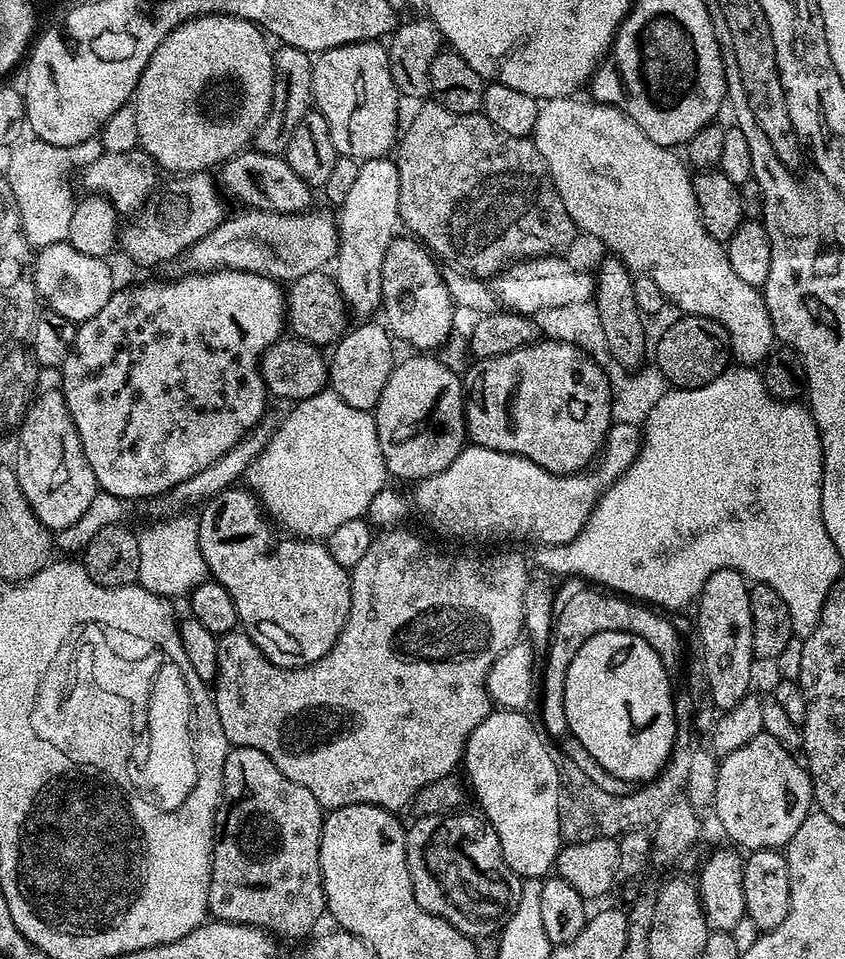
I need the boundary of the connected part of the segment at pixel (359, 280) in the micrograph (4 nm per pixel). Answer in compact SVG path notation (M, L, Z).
M379 157L363 161L353 188L340 205L337 217L338 249L334 279L349 311L368 318L381 307L382 262L400 222L400 179L393 159Z

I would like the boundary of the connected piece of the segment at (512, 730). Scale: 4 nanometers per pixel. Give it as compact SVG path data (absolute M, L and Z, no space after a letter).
M492 710L489 711L488 717L475 728L470 734L470 738L464 747L464 759L462 761L463 771L468 771L466 775L467 783L470 785L470 792L476 795L476 800L481 804L483 815L492 823L494 830L498 834L498 842L502 846L502 858L506 862L506 866L510 866L510 870L514 870L514 874L523 879L534 879L536 877L544 878L553 871L556 856L560 853L562 847L562 837L559 824L558 812L558 794L559 794L559 770L556 766L557 757L552 754L551 750L544 745L545 737L542 735L541 729L532 720L520 710Z

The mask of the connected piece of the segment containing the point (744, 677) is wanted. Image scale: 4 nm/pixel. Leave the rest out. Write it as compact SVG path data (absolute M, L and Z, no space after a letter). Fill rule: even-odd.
M733 568L714 570L710 578L706 578L706 586L702 586L698 599L695 601L696 608L696 632L700 635L700 648L704 651L704 671L702 676L707 681L708 694L711 703L715 703L720 710L725 710L738 705L742 698L747 696L752 688L752 619L750 618L750 594L749 581L744 572Z

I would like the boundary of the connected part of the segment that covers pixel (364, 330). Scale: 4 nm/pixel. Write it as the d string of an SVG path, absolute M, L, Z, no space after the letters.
M360 322L357 328L356 325L349 327L348 331L336 341L330 352L329 379L331 391L336 392L338 398L342 398L342 402L347 402L349 406L354 406L354 410L372 412L378 398L382 398L382 390L386 387L386 378L390 378L394 367L394 359L392 360L394 336L383 323L368 323L372 322Z

